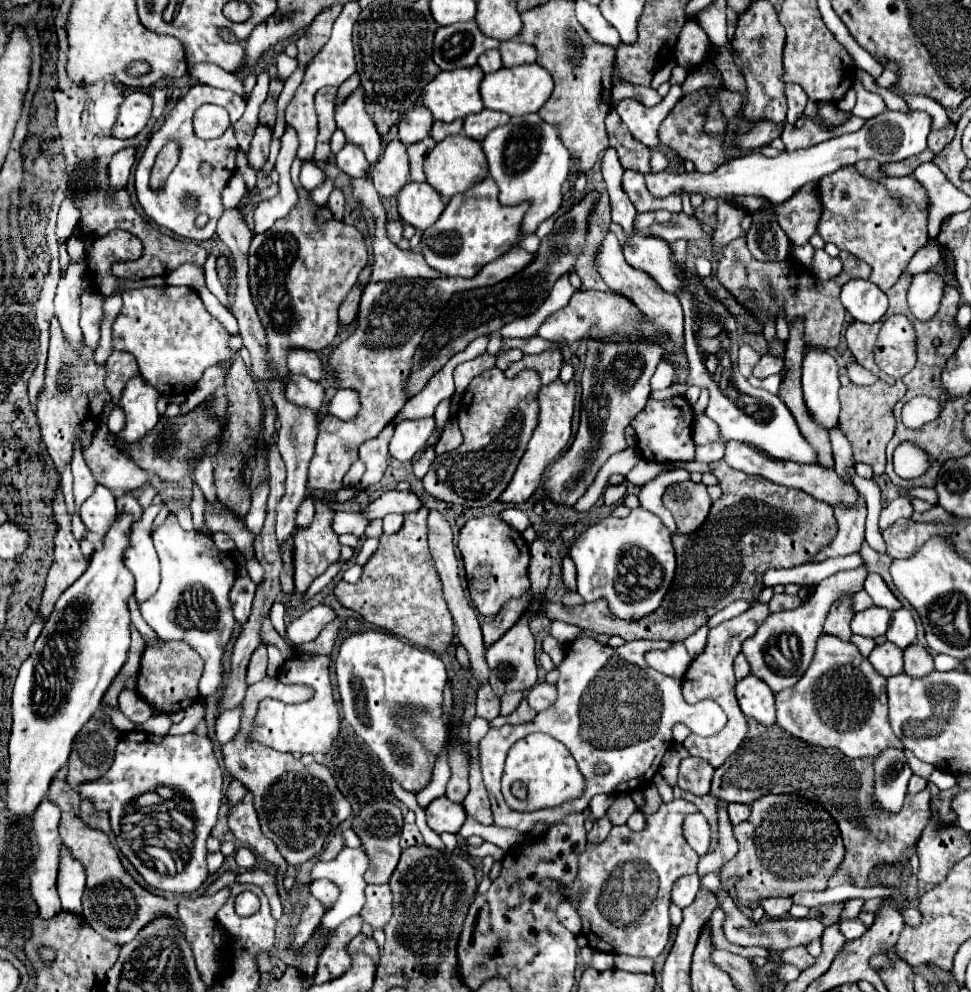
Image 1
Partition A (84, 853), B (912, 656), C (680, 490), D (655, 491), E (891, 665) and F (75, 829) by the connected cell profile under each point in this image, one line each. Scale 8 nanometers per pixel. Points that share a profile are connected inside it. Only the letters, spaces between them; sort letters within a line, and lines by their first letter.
A F
B
C
D
E

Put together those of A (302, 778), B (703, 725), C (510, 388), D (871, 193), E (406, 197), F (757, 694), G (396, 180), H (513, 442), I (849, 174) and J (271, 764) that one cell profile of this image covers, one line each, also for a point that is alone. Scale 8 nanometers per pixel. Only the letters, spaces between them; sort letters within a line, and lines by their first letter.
A J
B
C H
D I
E
F
G

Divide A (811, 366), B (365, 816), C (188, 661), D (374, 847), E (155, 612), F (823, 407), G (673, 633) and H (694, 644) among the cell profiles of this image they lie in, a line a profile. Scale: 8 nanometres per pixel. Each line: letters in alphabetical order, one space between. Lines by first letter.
A F
B D
C
E
G
H

